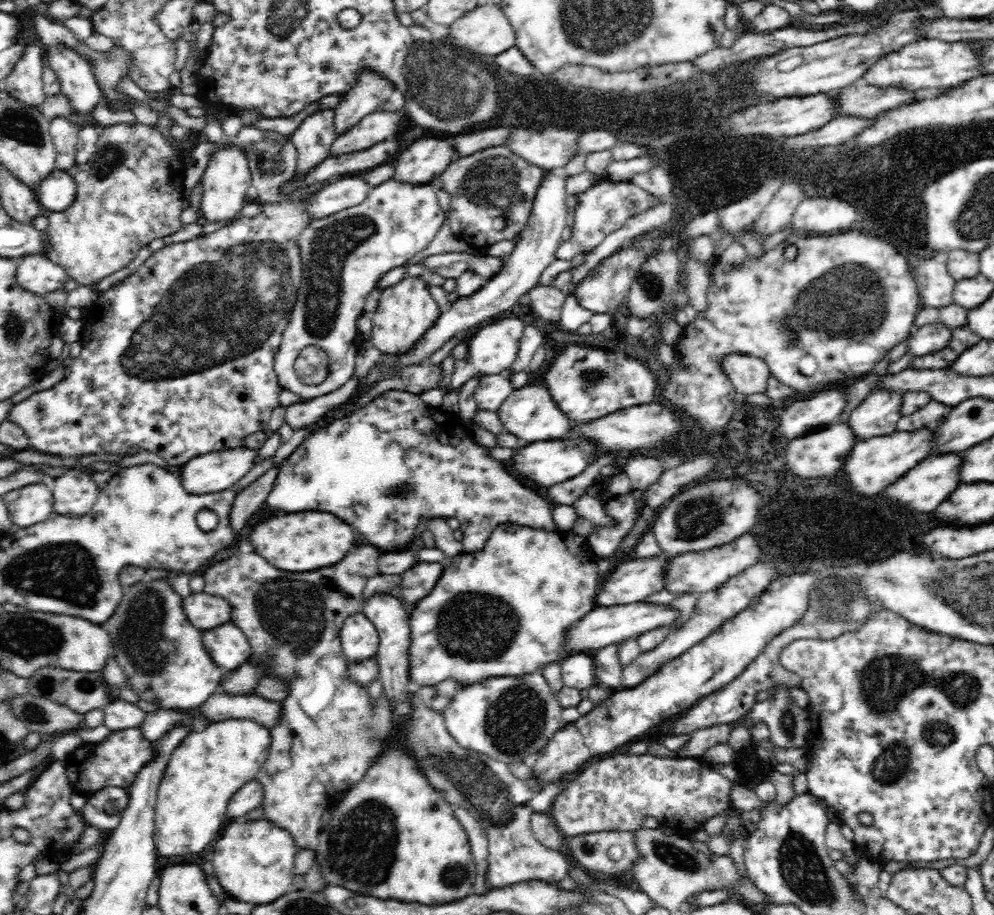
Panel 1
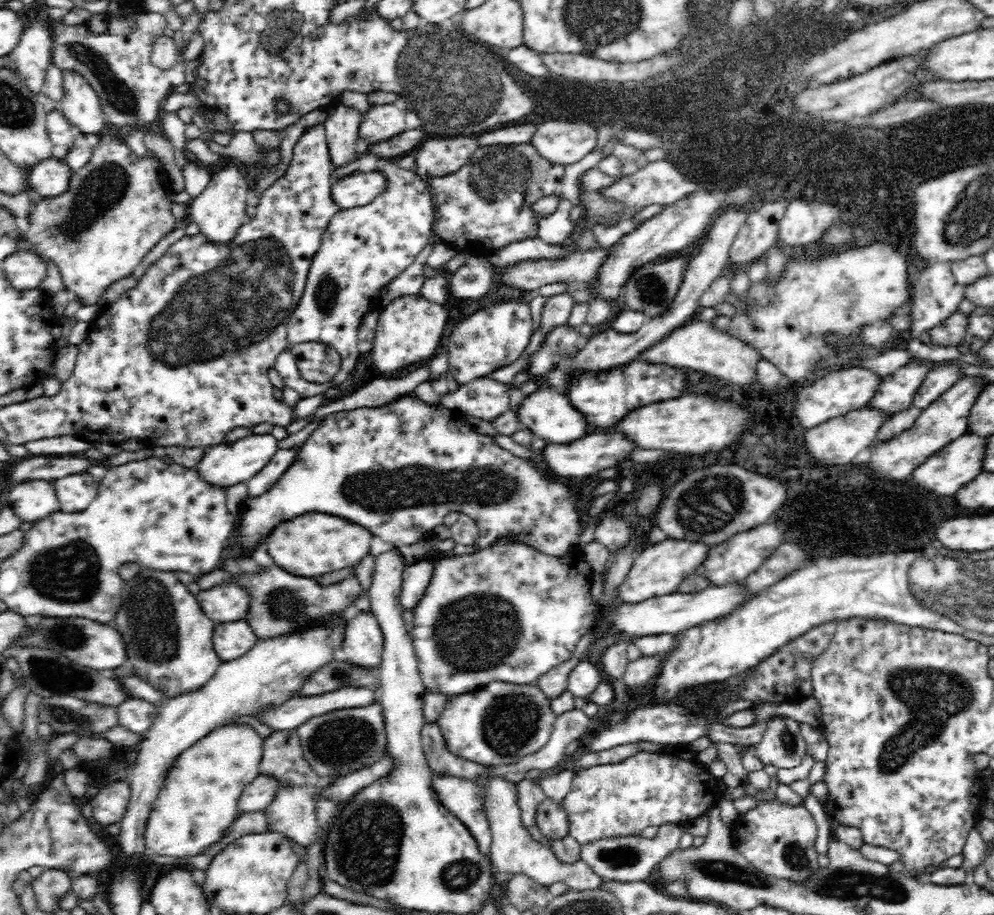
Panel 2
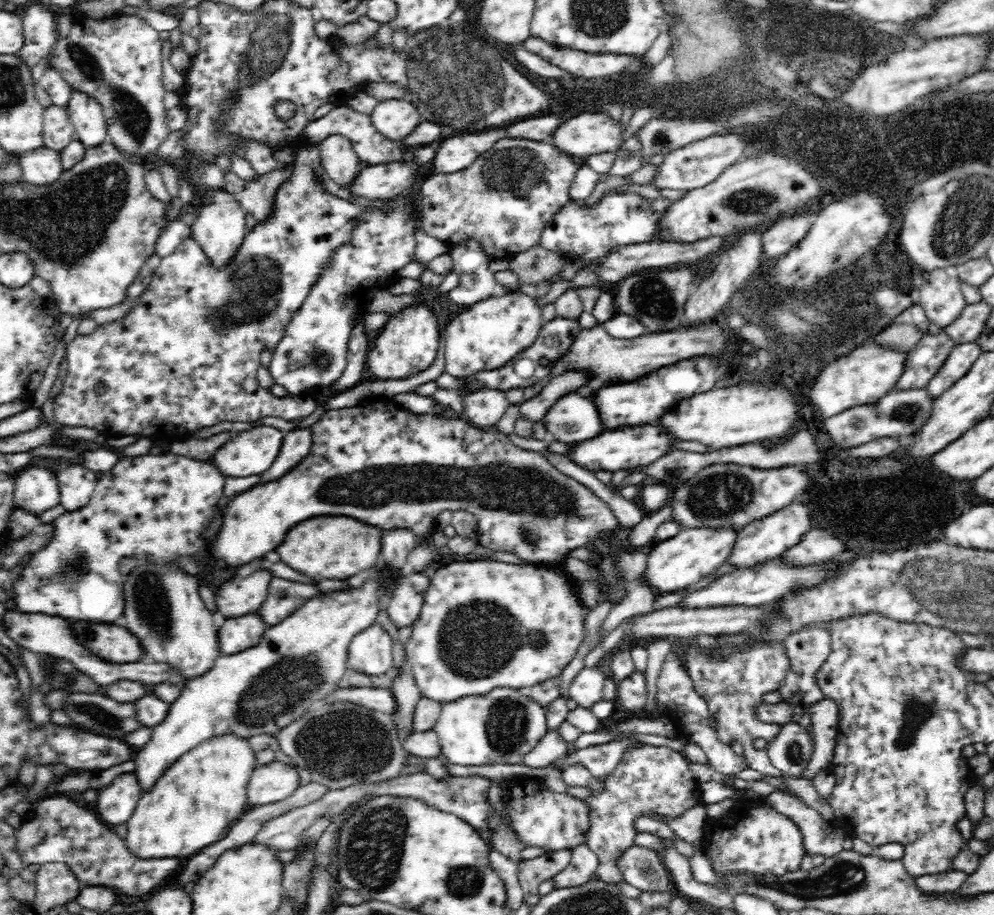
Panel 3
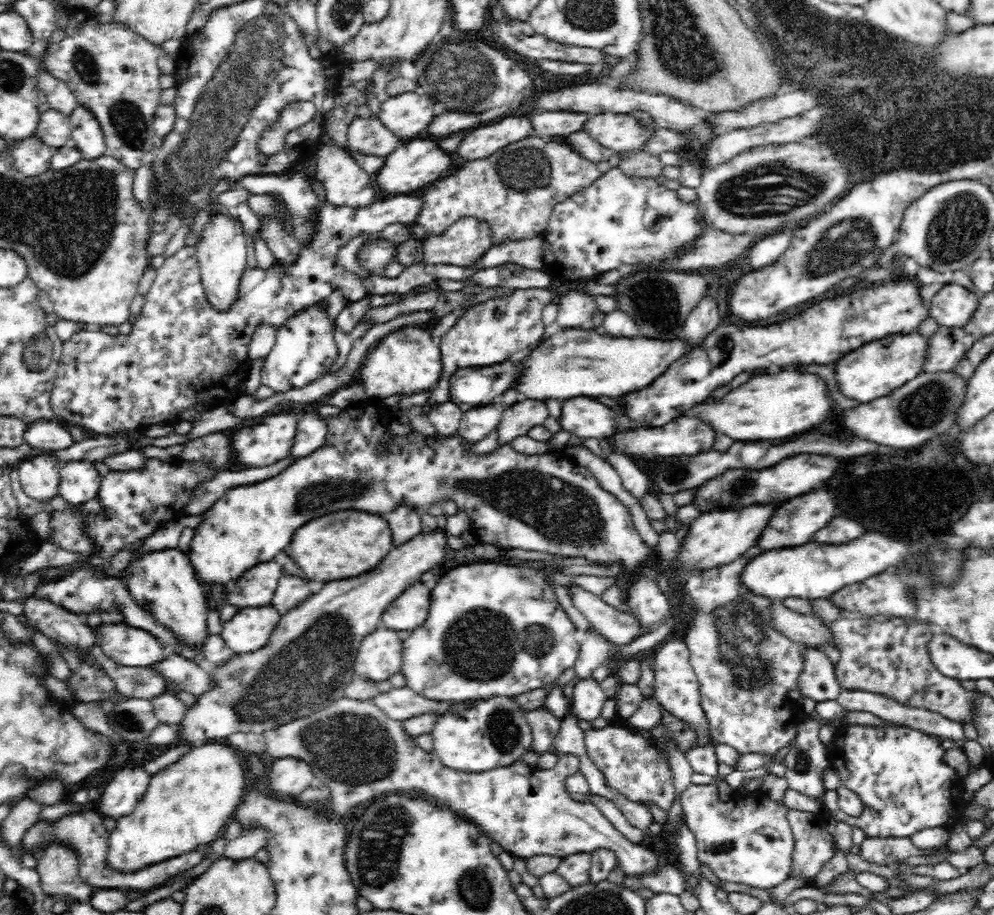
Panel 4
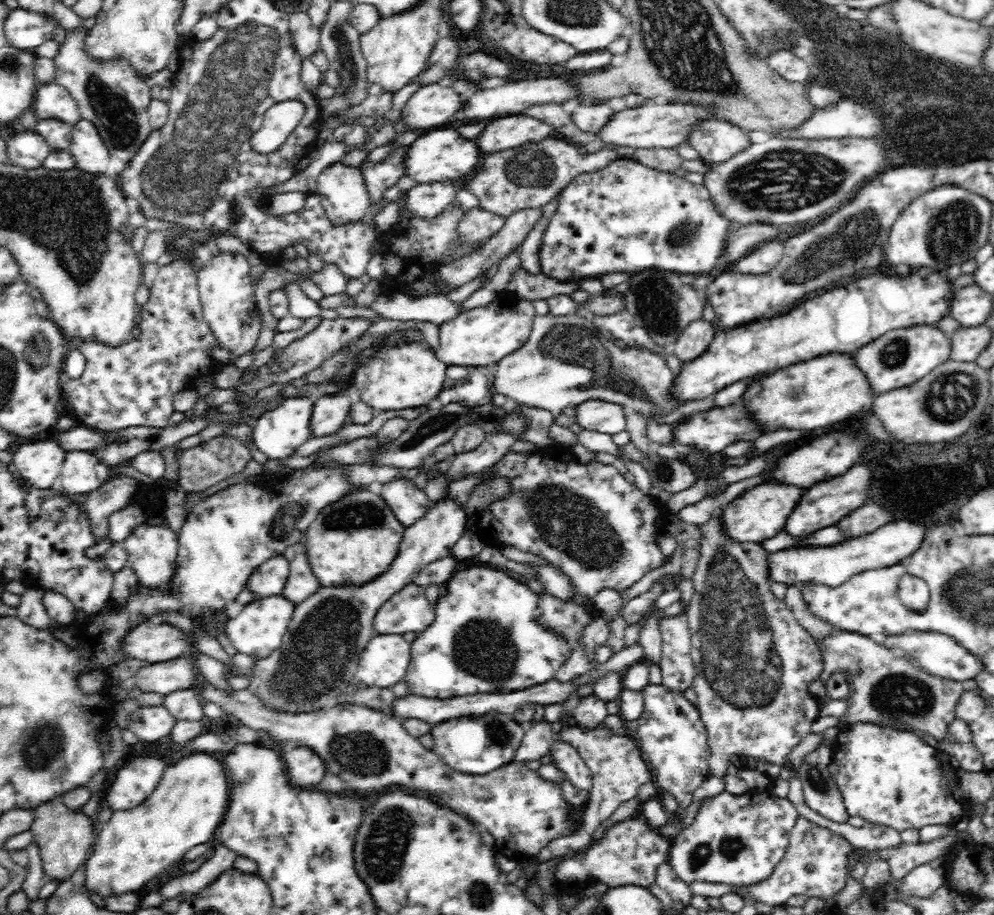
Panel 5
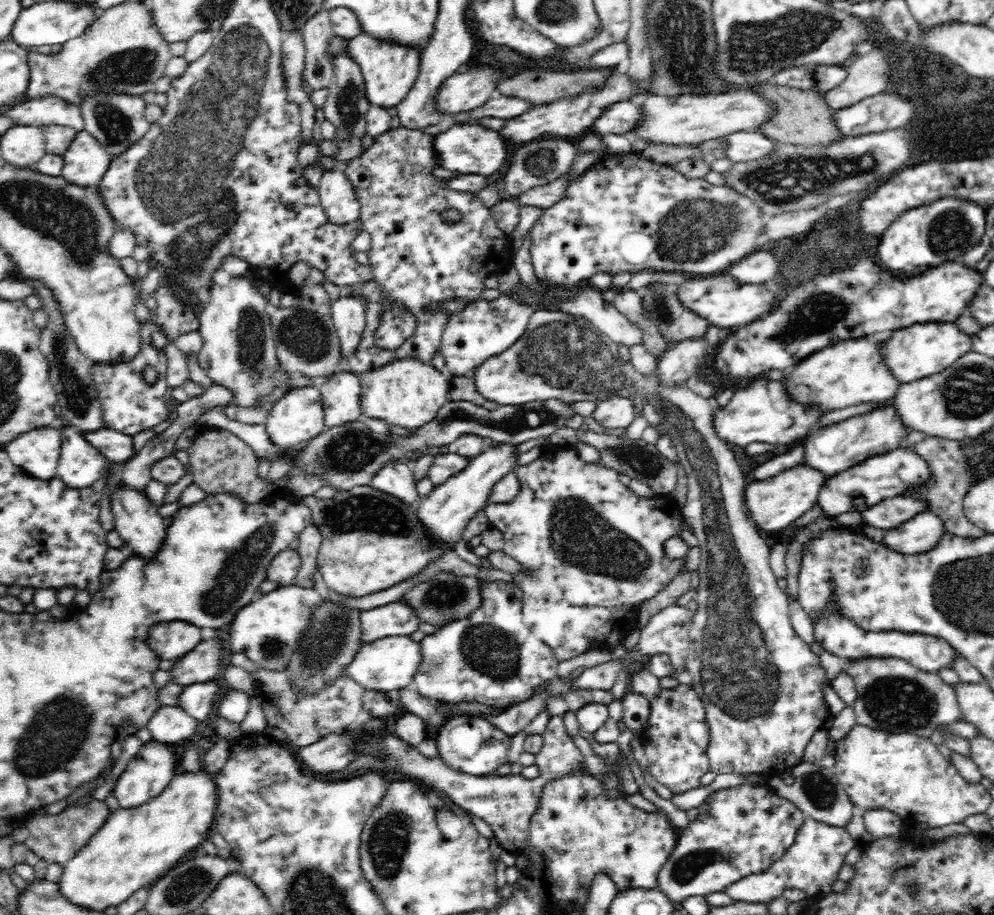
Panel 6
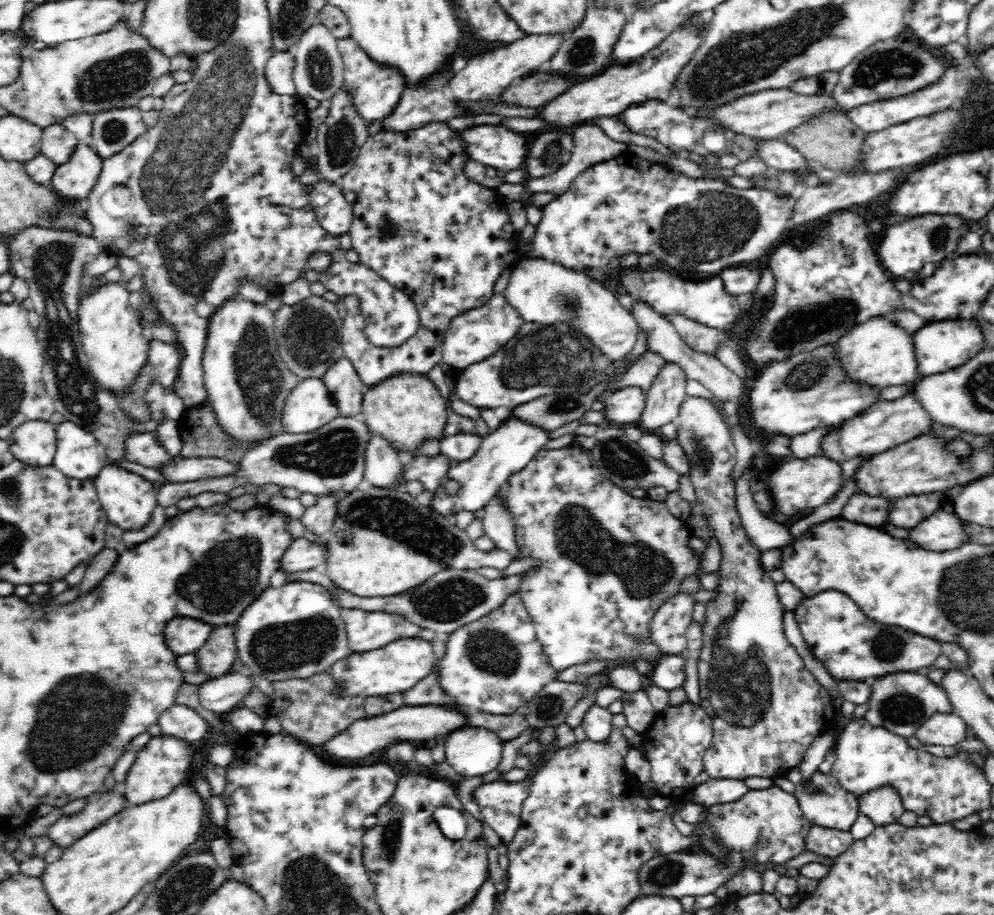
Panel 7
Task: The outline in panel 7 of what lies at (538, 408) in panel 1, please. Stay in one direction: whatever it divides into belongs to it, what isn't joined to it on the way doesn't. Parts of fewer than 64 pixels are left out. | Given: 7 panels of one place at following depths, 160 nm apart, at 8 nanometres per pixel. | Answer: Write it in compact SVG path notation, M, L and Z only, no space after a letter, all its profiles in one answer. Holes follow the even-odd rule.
M631 386L609 393L603 400L604 414L614 423L636 424L646 406L644 387Z

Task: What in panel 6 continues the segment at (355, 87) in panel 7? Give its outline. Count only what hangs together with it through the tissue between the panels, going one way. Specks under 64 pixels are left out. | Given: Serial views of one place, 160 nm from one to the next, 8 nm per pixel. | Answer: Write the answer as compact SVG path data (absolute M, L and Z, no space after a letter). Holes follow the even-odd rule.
M362 32L349 39L342 39L340 36L332 37L328 54L336 56L341 52L346 52L346 55L360 66L366 100L378 109L388 110L399 106L401 100L408 95L414 80L419 76L421 54L418 51L412 51L412 48L396 47L390 43L376 43L373 38Z

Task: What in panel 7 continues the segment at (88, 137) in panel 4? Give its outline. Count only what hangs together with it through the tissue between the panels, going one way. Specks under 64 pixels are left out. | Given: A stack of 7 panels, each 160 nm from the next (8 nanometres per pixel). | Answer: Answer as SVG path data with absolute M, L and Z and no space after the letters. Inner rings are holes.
M80 142L66 164L57 165L49 184L50 191L59 202L76 204L89 198L101 173L103 161Z

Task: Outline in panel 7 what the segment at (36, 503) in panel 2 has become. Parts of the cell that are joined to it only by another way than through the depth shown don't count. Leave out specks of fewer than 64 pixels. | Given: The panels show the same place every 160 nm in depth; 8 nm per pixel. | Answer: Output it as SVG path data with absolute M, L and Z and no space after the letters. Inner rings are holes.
M26 419L14 427L7 442L10 452L30 466L53 464L57 425L44 419Z

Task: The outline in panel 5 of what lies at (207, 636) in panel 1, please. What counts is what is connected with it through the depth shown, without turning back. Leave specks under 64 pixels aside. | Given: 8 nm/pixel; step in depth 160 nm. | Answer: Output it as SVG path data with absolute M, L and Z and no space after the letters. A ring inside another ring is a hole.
M282 594L260 597L246 605L235 618L225 622L226 636L239 652L255 659L268 658L282 646L296 610L297 604Z

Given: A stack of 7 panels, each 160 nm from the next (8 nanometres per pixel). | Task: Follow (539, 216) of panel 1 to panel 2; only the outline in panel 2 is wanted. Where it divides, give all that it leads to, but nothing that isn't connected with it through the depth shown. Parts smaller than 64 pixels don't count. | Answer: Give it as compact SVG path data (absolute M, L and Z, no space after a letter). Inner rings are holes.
M558 192L558 200L553 197L553 211L538 221L537 236L542 242L549 245L564 245L568 243L574 235L577 225L570 221L570 210L573 206Z

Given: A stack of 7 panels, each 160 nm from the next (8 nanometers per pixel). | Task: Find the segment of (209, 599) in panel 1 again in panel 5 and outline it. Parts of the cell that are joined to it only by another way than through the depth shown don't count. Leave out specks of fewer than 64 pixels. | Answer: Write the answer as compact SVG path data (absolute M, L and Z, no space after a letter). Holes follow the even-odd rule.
M282 555L274 556L265 561L250 577L246 588L254 595L255 599L281 594L288 582L290 572L290 562Z

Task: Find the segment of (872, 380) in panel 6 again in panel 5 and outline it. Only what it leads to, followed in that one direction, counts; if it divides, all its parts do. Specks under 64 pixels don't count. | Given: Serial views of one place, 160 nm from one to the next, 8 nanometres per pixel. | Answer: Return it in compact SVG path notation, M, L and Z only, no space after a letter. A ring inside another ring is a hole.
M830 351L806 362L787 366L778 370L778 374L768 378L758 378L748 382L748 392L743 396L754 410L758 410L758 418L766 422L772 430L776 428L818 428L838 420L844 420L850 414L872 412L876 391L866 375L866 371L858 365L854 352Z

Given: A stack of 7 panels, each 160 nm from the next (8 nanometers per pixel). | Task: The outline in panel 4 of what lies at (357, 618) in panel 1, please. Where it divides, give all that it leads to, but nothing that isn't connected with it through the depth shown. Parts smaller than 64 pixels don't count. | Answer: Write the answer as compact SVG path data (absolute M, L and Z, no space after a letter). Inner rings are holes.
M380 626L358 648L354 664L357 678L372 683L389 681L402 671L402 652L403 640L396 631Z

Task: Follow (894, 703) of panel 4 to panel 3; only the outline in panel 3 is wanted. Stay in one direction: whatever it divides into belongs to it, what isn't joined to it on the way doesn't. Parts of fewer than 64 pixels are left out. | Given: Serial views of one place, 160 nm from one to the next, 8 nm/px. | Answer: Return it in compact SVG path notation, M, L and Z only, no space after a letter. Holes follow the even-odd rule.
M822 699L812 702L812 704L802 706L803 714L808 714L811 720L811 732L814 738L814 751L813 757L804 772L798 776L798 778L806 778L810 780L816 776L816 773L822 769L828 769L832 758L834 758L834 744L836 744L836 727L833 724L837 720L838 709L836 703L832 699Z

